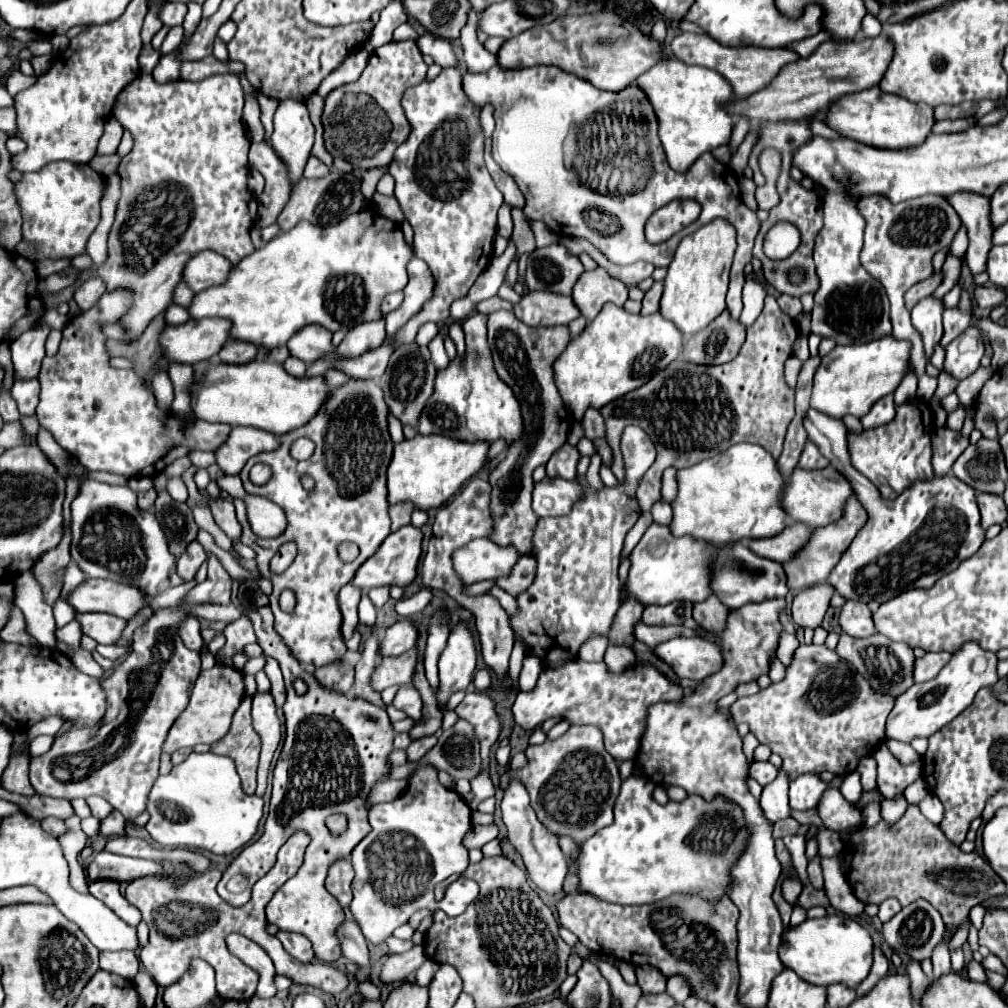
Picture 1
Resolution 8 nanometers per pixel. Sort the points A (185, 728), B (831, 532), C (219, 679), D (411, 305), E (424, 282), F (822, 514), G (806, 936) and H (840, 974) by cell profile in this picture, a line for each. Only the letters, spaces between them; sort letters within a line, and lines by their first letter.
A C
B
D E
F
G H

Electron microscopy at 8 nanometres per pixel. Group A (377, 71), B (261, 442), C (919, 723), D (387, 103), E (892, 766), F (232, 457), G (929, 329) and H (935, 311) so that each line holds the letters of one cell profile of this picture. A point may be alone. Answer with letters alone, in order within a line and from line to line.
A D
B F
C
E
G H

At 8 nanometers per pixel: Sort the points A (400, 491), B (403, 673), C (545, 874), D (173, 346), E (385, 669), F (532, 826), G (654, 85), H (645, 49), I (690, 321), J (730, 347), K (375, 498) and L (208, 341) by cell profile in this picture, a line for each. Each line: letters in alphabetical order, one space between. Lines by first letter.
A
B E
C F
D L
G
H
I
J
K

